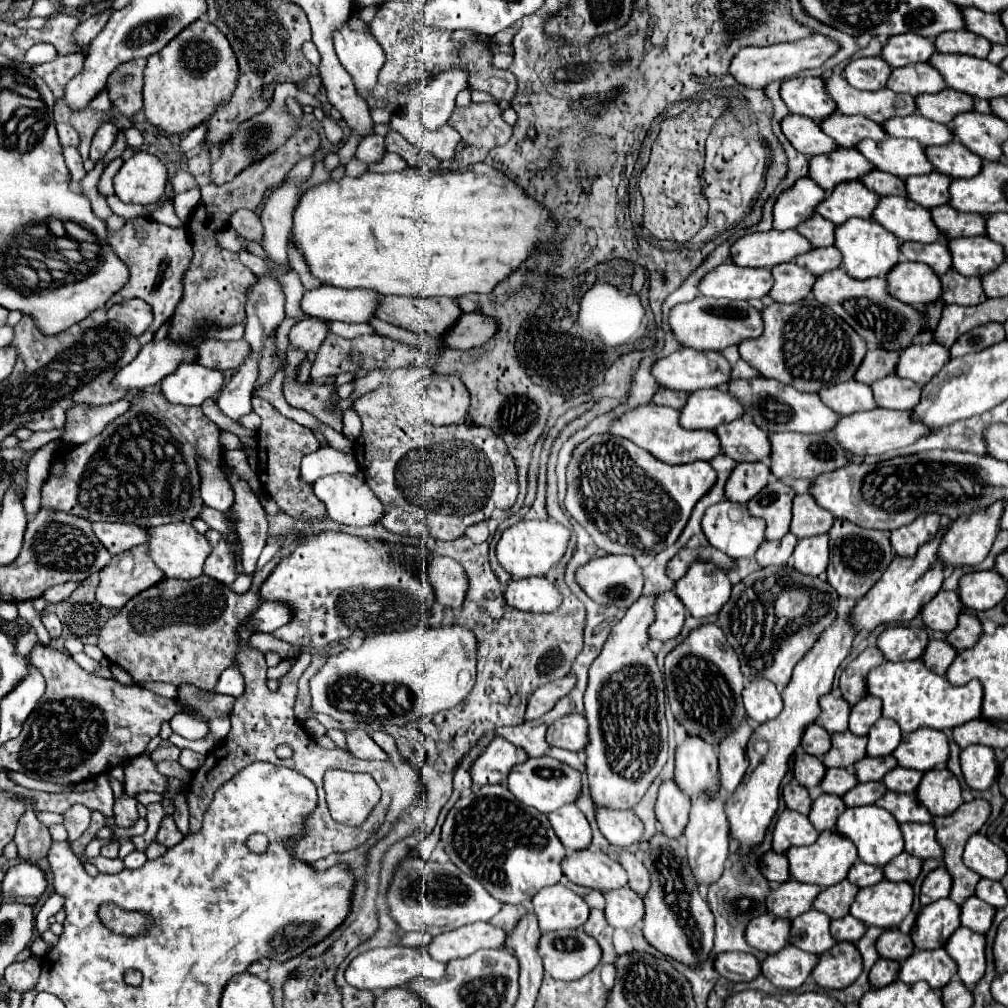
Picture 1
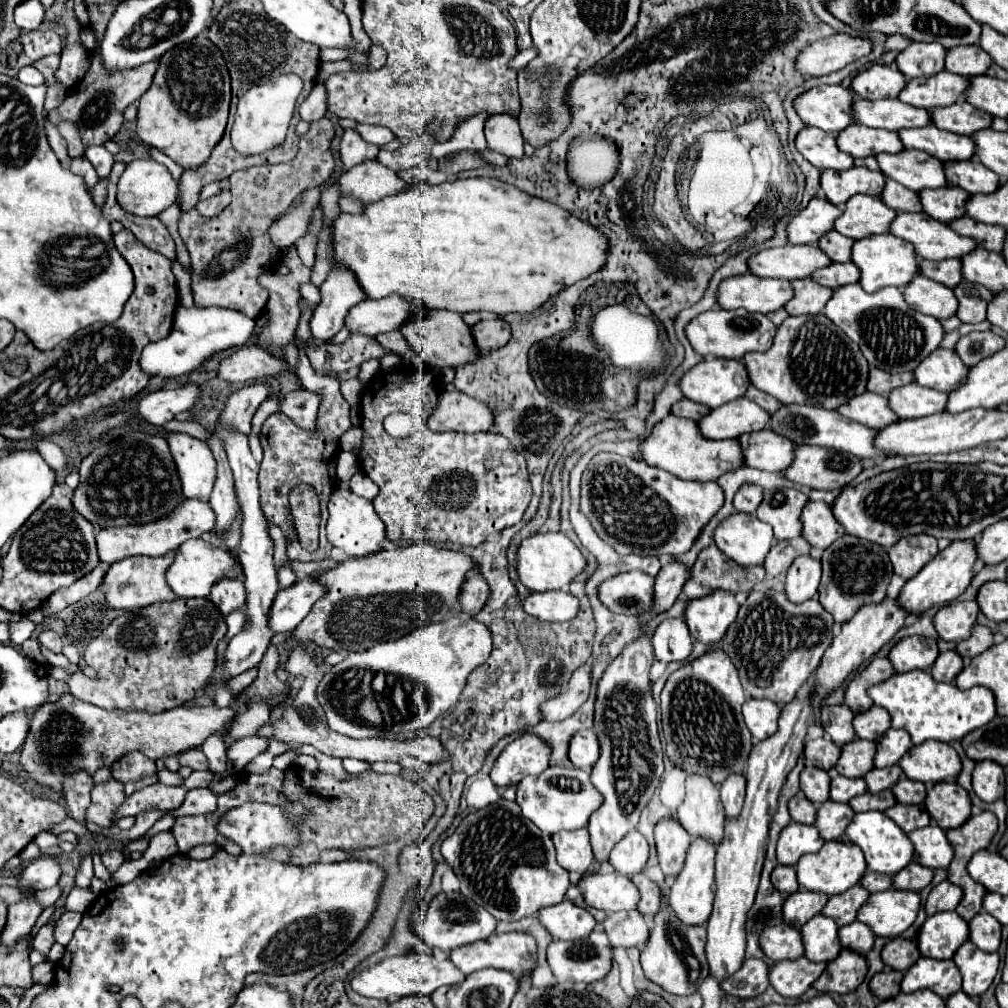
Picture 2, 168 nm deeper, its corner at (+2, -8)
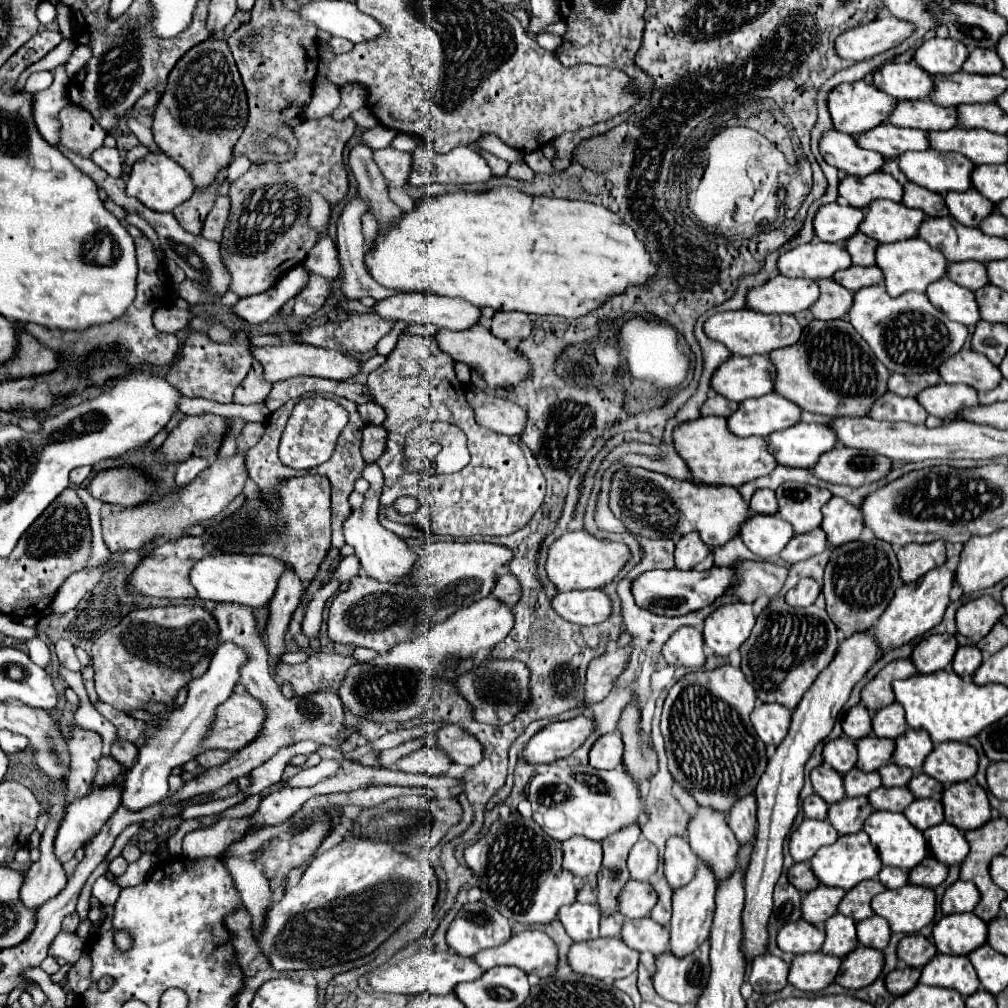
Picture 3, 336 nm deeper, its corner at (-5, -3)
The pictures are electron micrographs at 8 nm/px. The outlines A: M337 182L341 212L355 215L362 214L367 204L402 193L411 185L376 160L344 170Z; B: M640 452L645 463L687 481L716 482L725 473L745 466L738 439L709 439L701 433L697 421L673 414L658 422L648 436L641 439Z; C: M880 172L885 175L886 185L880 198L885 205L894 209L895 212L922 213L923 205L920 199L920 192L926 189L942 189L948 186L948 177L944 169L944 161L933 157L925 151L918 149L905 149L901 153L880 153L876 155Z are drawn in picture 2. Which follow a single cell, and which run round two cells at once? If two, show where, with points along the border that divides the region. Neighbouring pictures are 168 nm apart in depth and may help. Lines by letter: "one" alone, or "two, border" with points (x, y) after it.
A: two, border (340, 196), (343, 194), (352, 196), (364, 206)
B: one
C: two, border (886, 178), (892, 178), (918, 193)

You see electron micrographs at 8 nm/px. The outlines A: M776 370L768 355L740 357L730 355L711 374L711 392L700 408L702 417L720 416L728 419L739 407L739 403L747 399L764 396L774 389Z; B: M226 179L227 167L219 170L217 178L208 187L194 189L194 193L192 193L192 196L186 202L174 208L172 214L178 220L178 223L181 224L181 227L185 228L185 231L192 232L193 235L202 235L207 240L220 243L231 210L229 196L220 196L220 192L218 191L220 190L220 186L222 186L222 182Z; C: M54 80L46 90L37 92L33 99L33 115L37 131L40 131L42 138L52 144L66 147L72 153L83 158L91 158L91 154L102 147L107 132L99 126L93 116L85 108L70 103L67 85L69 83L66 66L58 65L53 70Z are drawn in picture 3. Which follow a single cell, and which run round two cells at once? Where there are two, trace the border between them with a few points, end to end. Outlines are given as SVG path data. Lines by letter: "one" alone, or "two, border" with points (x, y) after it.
A: two, border (711, 392), (718, 393), (738, 403)
B: two, border (219, 195), (203, 219), (200, 230), (201, 234)
C: two, border (69, 103), (56, 115), (60, 126), (60, 144)

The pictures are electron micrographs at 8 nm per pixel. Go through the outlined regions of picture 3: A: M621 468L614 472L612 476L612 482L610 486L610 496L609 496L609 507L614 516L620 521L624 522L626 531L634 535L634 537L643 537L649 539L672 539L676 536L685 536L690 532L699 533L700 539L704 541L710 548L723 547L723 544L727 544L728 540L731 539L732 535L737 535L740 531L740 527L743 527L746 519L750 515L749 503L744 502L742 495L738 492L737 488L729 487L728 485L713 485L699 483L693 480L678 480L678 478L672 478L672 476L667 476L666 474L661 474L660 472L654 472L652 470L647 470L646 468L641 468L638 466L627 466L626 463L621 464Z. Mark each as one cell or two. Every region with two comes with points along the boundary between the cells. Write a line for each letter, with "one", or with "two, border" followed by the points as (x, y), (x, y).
A: one

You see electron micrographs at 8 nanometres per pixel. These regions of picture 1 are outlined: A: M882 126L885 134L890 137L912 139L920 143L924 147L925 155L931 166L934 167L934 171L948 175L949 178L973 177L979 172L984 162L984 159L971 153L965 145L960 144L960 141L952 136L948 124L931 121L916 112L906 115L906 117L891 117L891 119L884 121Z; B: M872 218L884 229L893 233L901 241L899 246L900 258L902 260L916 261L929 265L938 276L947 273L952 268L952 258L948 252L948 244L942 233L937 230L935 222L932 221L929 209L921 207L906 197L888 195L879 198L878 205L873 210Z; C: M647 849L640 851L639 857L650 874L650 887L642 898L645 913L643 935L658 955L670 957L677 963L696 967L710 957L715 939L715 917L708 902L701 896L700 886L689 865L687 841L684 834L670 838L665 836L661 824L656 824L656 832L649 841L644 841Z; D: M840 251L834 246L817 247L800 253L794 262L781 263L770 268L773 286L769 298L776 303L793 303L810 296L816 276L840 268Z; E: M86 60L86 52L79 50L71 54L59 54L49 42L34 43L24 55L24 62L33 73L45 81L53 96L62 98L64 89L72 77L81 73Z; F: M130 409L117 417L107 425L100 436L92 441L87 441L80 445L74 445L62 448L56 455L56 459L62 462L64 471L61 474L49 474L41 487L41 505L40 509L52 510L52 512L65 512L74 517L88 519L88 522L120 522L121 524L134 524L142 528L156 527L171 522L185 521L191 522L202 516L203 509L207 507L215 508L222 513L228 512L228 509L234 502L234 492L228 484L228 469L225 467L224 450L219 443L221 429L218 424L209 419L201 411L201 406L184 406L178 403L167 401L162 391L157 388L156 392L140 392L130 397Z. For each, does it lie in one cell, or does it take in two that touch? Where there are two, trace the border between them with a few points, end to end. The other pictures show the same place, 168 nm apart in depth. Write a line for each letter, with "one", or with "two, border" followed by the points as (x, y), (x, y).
A: two, border (954, 139), (943, 144), (928, 145), (924, 148)
B: two, border (944, 241), (919, 242), (907, 240), (901, 242)
C: one
D: two, border (794, 262), (805, 268), (816, 275)
E: two, border (59, 55), (48, 62), (41, 62), (30, 66)
F: two, border (224, 467), (203, 459), (199, 462), (200, 497), (206, 507)

